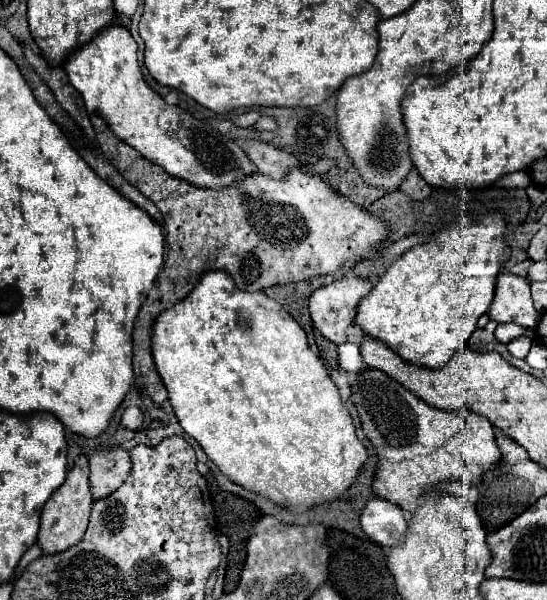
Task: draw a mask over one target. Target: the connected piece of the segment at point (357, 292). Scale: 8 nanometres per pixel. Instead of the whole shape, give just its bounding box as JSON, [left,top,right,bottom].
[308,277,372,345]

